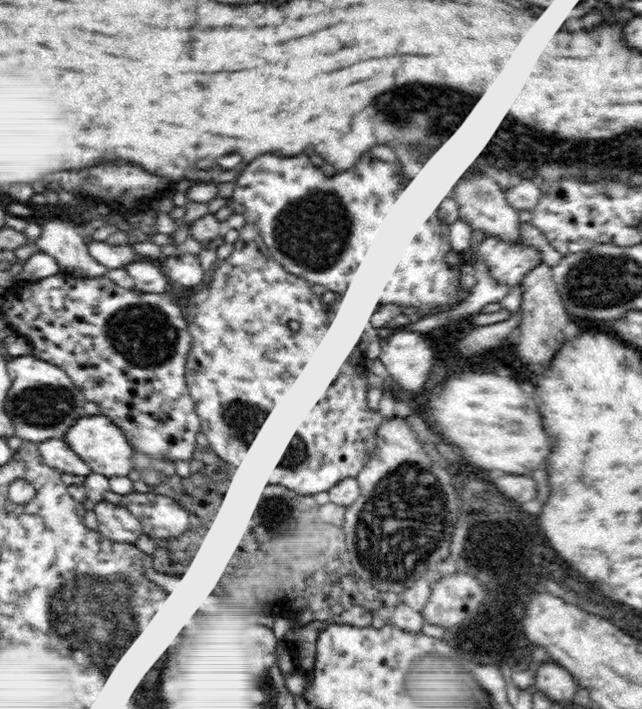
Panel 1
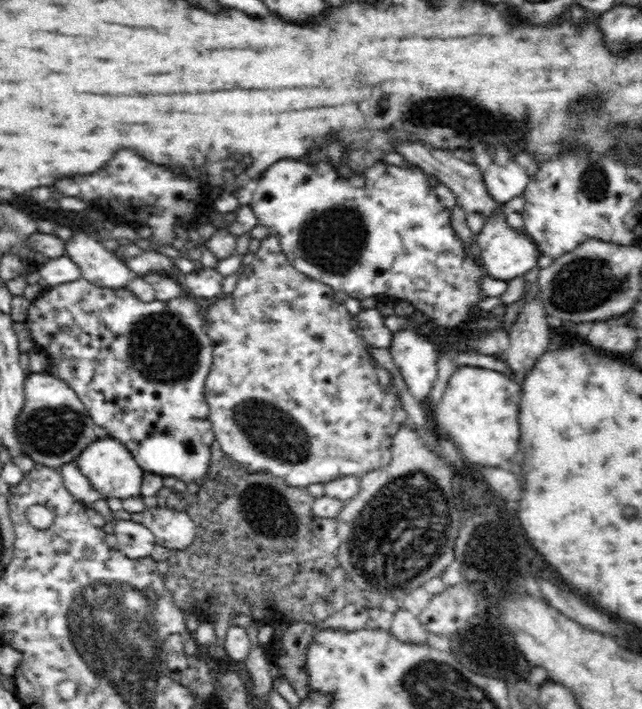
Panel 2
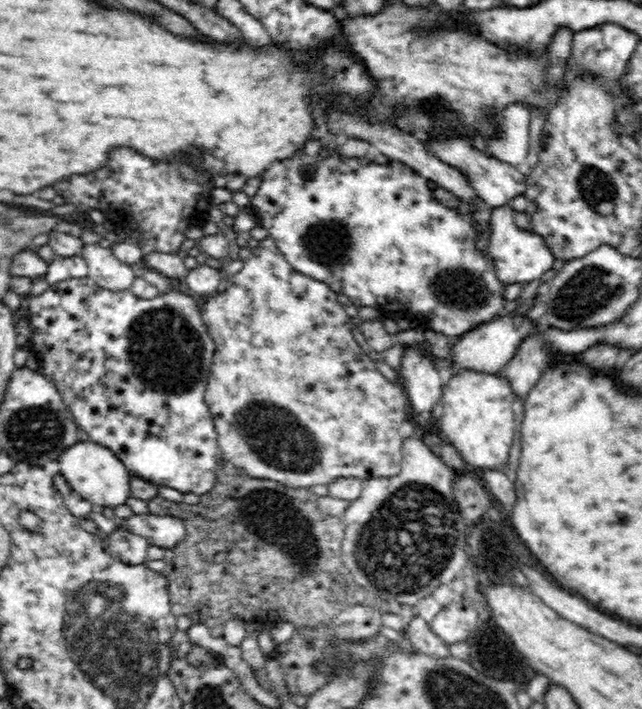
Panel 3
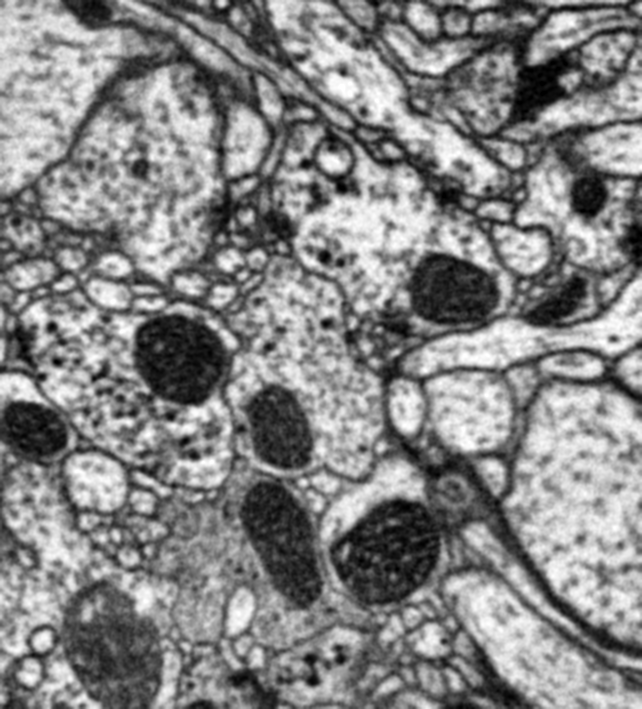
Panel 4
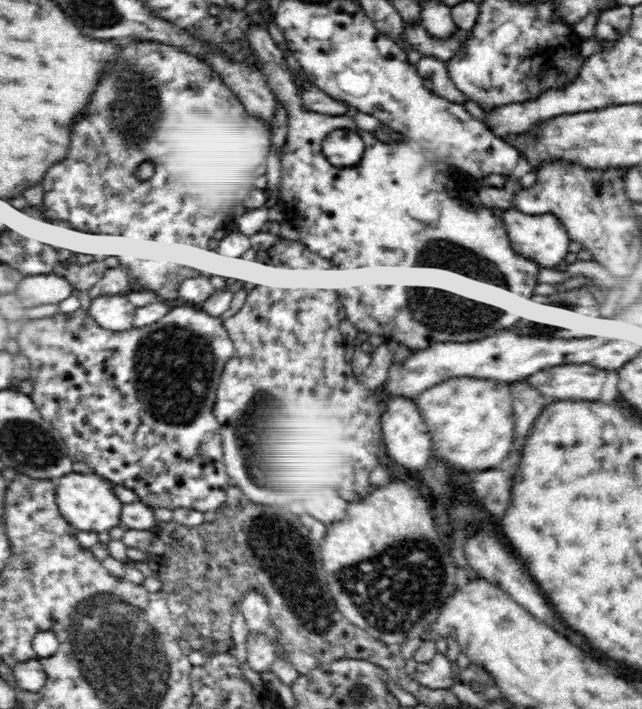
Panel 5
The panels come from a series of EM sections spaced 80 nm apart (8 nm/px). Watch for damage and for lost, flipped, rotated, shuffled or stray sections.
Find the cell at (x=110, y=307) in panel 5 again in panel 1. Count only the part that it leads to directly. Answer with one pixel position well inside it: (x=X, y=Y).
(x=61, y=240)

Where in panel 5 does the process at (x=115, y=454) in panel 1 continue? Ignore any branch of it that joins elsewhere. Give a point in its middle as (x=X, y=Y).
(x=86, y=501)

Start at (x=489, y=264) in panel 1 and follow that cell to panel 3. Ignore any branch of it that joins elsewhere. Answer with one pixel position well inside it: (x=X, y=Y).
(x=520, y=256)

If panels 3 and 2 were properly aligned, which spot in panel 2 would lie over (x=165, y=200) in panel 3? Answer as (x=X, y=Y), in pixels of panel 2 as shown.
(x=164, y=200)

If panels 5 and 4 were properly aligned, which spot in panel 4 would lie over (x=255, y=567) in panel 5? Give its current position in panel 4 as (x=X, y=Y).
(x=251, y=546)

